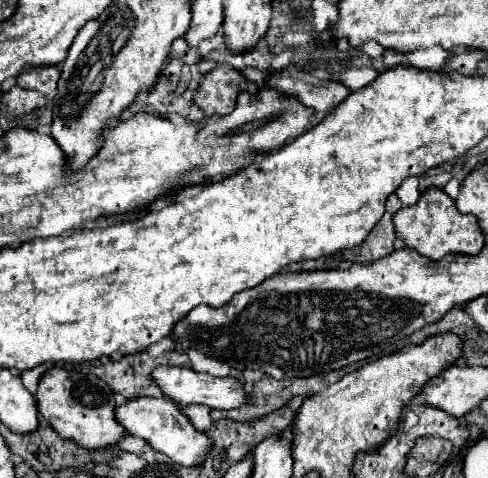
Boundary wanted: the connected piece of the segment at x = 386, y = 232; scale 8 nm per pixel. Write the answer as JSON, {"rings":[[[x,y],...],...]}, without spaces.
{"rings":[[[390,195],[386,201],[386,211],[384,217],[380,219],[380,223],[376,223],[376,227],[370,231],[370,235],[366,237],[366,241],[360,247],[362,253],[362,261],[378,261],[386,255],[390,255],[394,251],[394,223],[392,223],[392,215],[400,209],[400,201],[396,195]]]}

